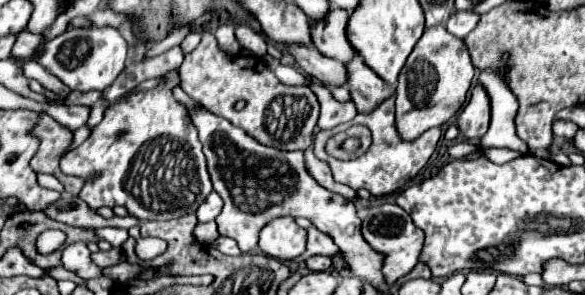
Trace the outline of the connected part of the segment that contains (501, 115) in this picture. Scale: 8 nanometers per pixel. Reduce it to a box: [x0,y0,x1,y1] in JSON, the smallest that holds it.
[477,71,527,153]

